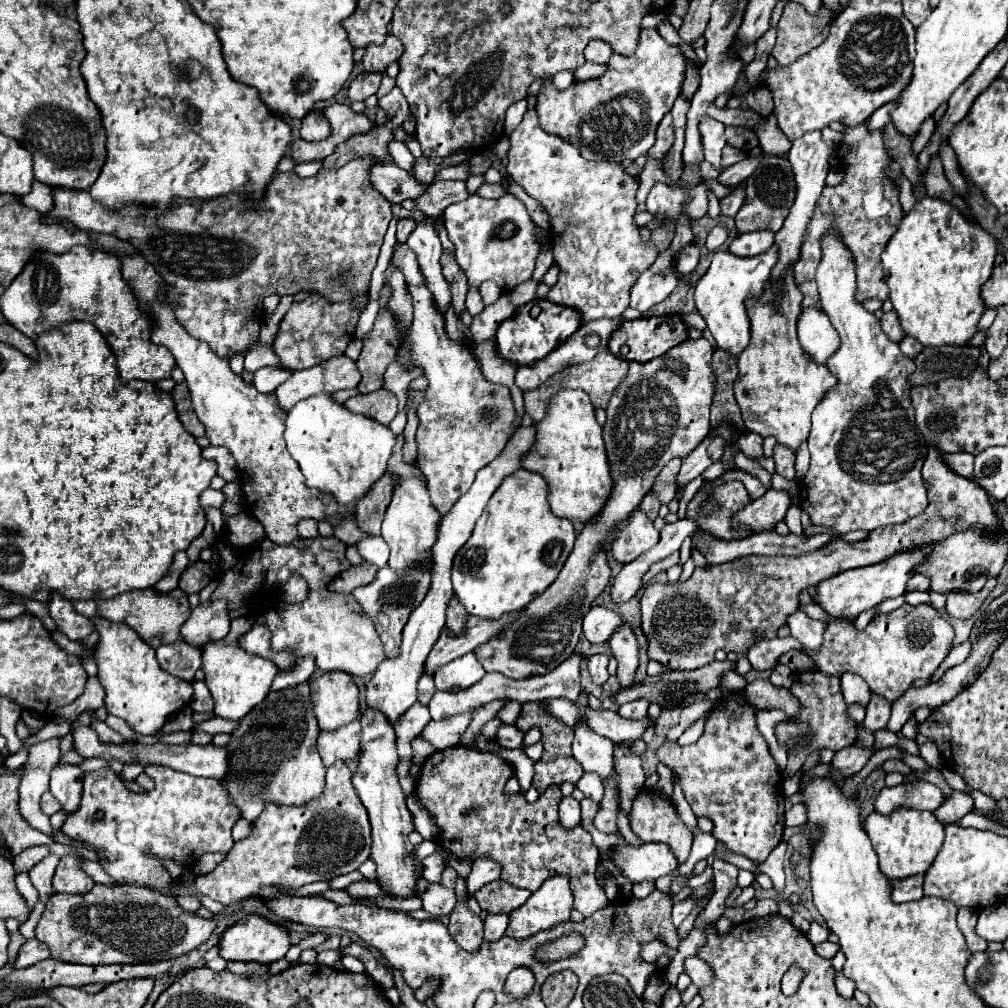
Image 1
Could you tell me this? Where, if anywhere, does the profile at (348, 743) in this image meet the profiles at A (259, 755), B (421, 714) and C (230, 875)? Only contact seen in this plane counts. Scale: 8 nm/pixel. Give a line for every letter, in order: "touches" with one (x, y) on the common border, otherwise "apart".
A: touches (317, 750)
B: apart
C: touches (334, 762)

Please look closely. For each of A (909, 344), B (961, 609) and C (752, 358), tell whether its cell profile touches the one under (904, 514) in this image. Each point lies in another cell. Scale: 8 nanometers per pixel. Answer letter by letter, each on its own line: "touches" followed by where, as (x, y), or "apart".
A: touches (904, 353)
B: apart
C: touches (822, 398)

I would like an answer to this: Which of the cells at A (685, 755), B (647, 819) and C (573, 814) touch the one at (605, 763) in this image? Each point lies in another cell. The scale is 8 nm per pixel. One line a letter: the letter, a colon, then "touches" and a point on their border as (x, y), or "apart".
A: apart
B: apart
C: apart

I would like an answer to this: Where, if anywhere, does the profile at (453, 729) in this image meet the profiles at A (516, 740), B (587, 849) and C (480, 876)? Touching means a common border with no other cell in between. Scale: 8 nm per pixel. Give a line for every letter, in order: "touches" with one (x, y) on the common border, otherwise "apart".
A: apart
B: touches (447, 747)
C: apart

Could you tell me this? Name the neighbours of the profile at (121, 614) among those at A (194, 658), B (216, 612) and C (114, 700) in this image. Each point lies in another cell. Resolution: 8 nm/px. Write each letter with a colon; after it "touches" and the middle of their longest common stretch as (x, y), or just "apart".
A: touches (167, 643)
B: touches (183, 623)
C: touches (131, 628)

